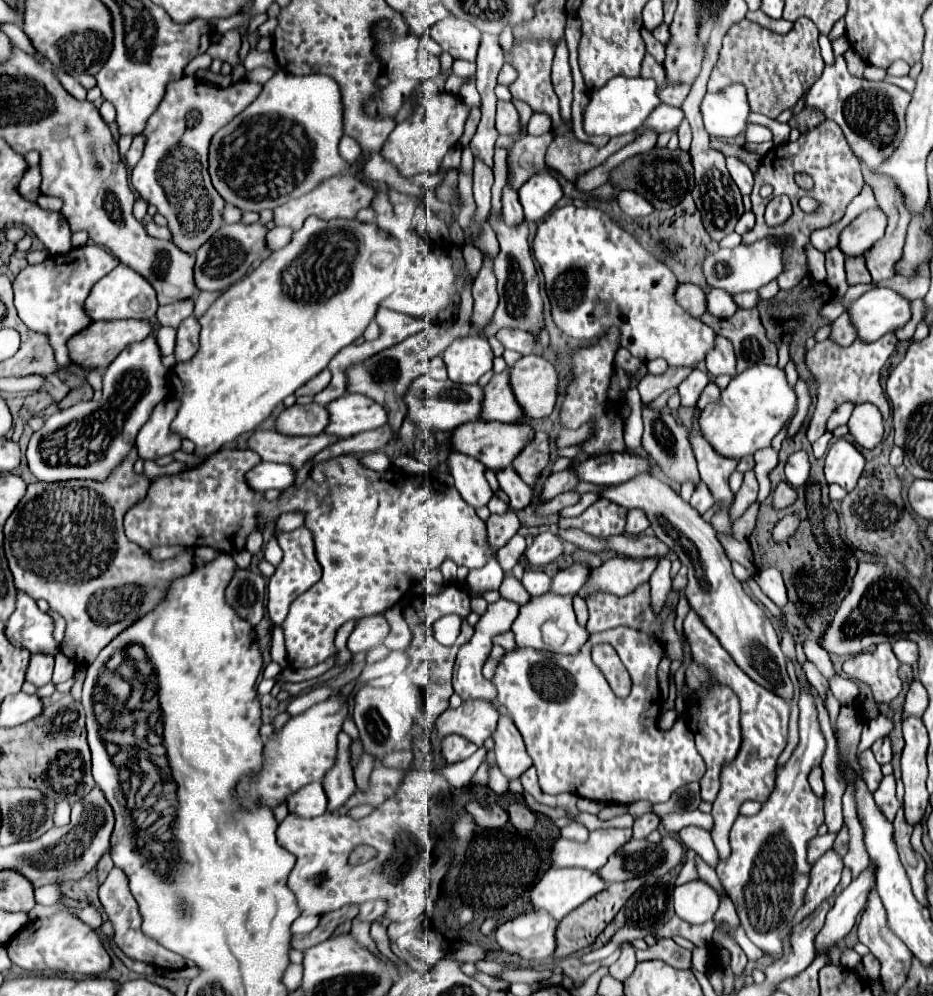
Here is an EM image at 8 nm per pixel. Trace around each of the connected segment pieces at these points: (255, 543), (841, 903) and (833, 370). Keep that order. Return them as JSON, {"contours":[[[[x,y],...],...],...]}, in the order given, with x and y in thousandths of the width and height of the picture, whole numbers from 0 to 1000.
{"contours":[[[[273,533],[266,538],[263,550],[272,558],[281,552],[281,547],[282,536],[280,533]]],[[[934,868],[895,903],[893,913],[886,917],[886,925],[880,933],[880,937],[874,941],[874,953],[876,959],[891,955],[897,951],[904,941],[914,933],[919,919],[925,915],[925,909],[929,907],[929,897],[938,891],[938,879]]],[[[949,334],[942,338],[942,342],[936,344],[925,344],[925,342],[914,342],[910,348],[899,348],[893,342],[884,340],[880,344],[874,344],[871,350],[863,354],[863,366],[871,377],[871,383],[876,385],[876,403],[874,403],[874,413],[869,417],[869,423],[865,427],[865,441],[871,445],[884,435],[884,425],[889,417],[906,403],[912,405],[936,405],[946,421],[953,419],[953,403],[944,391],[942,385],[942,372],[953,360],[961,346],[961,338],[957,334]]]]}

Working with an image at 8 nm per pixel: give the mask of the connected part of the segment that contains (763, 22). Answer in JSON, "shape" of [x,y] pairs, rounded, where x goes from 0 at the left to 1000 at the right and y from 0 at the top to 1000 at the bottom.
{"shape":[[[803,11],[801,17],[803,17],[805,21],[809,21],[809,23],[814,23],[816,27],[820,27],[820,29],[824,29],[824,31],[831,31],[831,33],[837,33],[837,35],[841,35],[841,33],[846,33],[846,31],[850,29],[850,23],[848,23],[848,21],[826,19],[826,17],[822,17],[820,13],[816,13],[816,11],[807,11],[807,13]]]}

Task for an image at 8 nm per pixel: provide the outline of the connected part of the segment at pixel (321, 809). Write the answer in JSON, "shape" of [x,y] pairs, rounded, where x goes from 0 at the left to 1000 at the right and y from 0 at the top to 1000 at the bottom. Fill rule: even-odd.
{"shape":[[[333,786],[327,788],[325,792],[312,796],[308,800],[308,810],[312,816],[320,818],[320,820],[340,820],[346,818],[350,814],[350,800],[348,794],[344,790],[344,786]]]}

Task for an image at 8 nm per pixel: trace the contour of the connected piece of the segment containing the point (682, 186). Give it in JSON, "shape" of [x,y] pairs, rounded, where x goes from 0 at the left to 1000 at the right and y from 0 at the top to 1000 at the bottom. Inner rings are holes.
{"shape":[[[715,148],[698,150],[693,154],[674,158],[672,162],[668,162],[663,168],[659,168],[653,174],[653,184],[659,186],[661,190],[676,190],[676,192],[693,198],[693,202],[698,202],[698,206],[702,210],[715,210],[719,206],[726,206],[745,188],[743,166],[741,166],[738,154],[734,154],[730,150],[719,152]]]}

